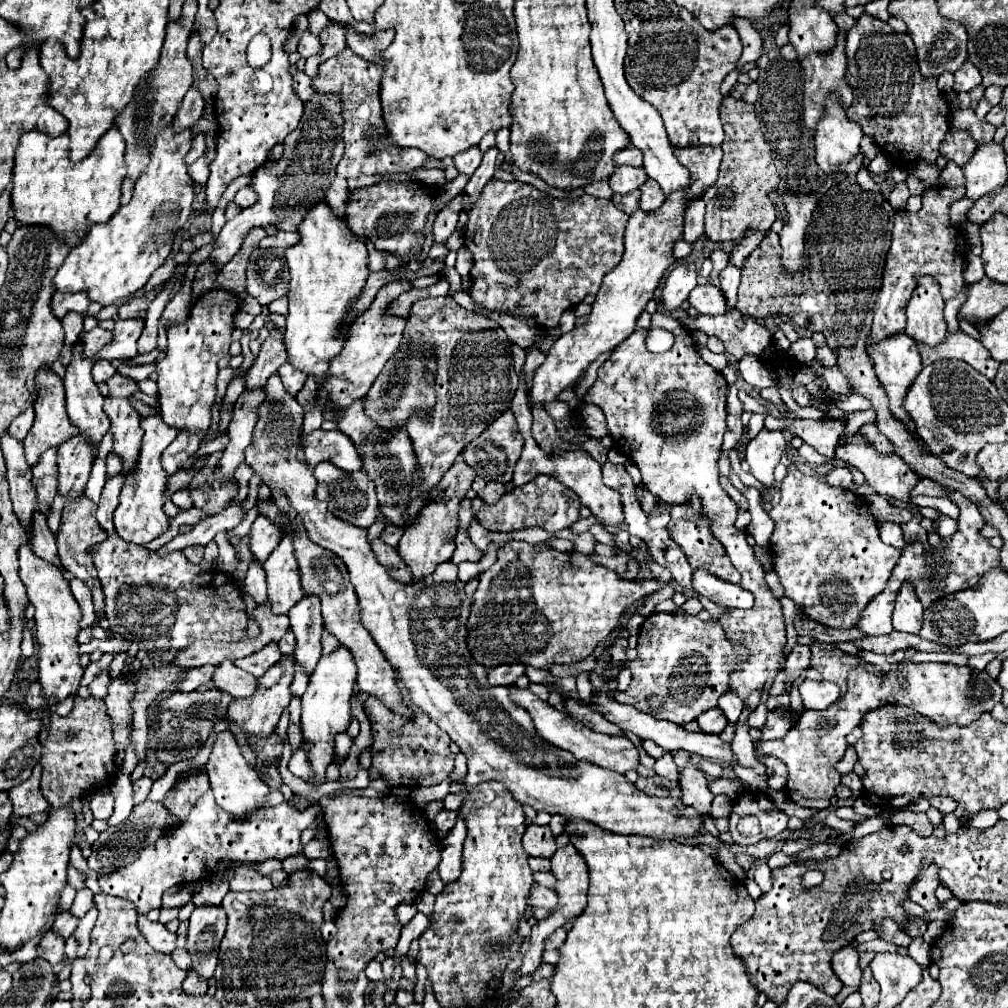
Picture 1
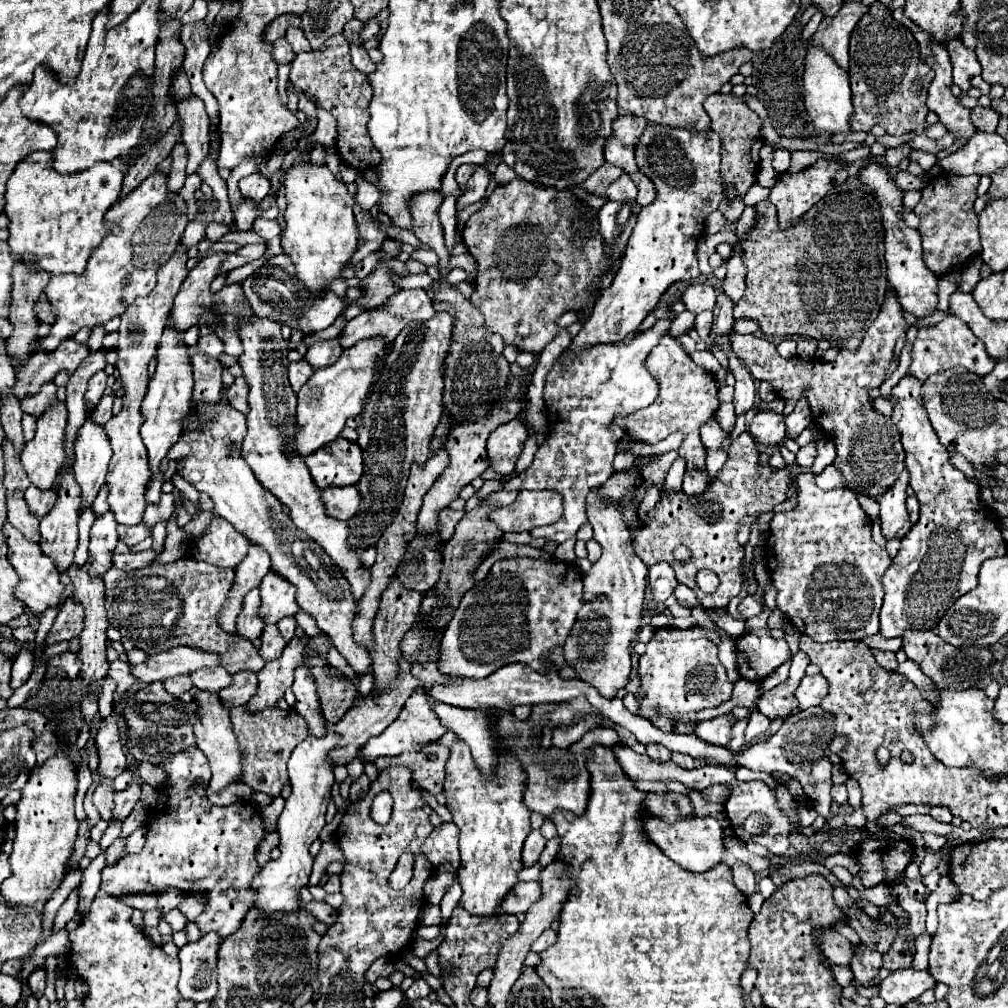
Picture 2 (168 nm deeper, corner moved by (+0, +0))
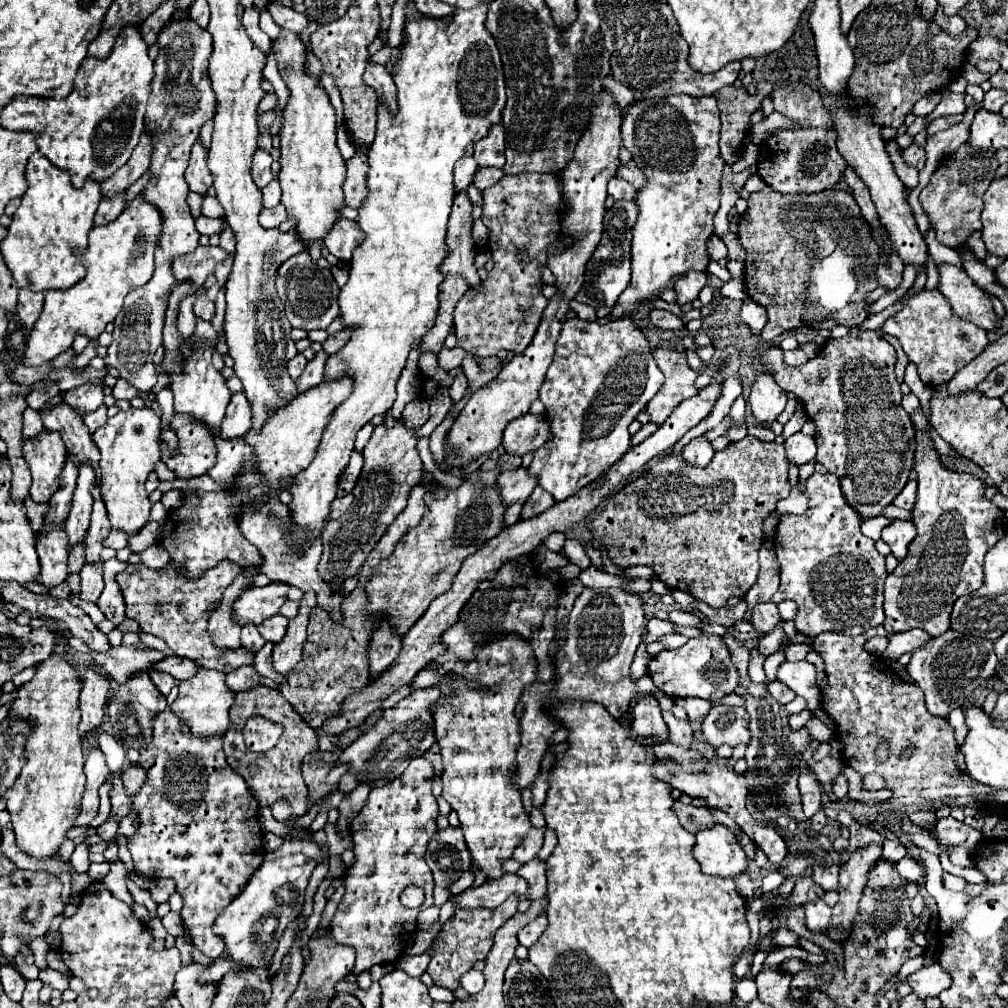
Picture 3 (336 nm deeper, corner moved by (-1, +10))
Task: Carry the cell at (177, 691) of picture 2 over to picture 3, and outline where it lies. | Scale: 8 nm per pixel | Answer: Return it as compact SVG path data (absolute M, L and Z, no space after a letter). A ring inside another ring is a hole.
M149 673L149 677L151 677L151 681L153 681L153 685L159 689L159 691L163 691L163 695L167 697L169 695L169 691L173 689L173 685L175 685L175 679L171 677L171 675L167 675L167 673Z

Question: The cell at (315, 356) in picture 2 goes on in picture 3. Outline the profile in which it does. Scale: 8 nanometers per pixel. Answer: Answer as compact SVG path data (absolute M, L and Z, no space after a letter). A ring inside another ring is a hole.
M319 351L319 353L315 355L315 359L307 363L305 373L301 373L301 377L299 377L297 383L295 383L295 385L297 385L297 393L295 393L295 395L303 393L303 391L309 391L311 387L315 387L315 385L321 383L325 361L327 361L327 355L325 355L323 351Z

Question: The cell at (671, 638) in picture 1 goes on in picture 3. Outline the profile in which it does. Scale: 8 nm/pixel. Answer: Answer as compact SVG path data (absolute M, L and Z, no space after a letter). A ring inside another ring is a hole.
M703 635L689 639L687 645L675 651L661 651L649 663L649 675L653 683L669 697L699 697L707 701L719 701L733 693L739 685L739 673L731 663L729 651L719 635Z

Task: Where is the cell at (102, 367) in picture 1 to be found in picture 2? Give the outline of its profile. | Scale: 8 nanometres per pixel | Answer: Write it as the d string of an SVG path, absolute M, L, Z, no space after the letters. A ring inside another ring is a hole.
M98 371L96 375L90 377L88 391L86 391L86 397L84 397L84 401L86 401L88 407L96 407L98 405L100 397L104 395L104 389L106 389L106 377L108 375L104 371Z

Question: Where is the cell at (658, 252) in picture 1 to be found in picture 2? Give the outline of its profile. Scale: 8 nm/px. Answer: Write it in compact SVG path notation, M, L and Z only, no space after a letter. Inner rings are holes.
M650 123L636 145L636 163L640 171L652 179L658 197L638 213L620 269L616 271L612 285L602 291L602 297L594 305L594 311L580 333L560 355L562 367L574 363L576 355L588 351L588 347L622 341L638 329L668 285L674 281L690 281L700 275L698 259L694 255L696 243L704 235L706 217L718 209L722 199L720 137L714 131L692 135L686 129Z

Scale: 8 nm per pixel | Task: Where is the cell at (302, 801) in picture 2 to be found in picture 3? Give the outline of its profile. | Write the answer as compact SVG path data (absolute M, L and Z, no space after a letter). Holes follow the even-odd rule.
M303 853L279 857L273 861L263 861L263 865L249 879L243 893L235 897L225 907L225 911L217 917L217 923L213 925L213 933L217 933L223 939L225 949L217 959L213 959L213 963L205 969L205 973L201 973L199 981L219 987L221 979L229 971L255 969L255 967L267 969L273 963L273 955L277 951L279 939L283 937L287 925L303 909L305 889L313 869L315 869L315 861L305 857Z

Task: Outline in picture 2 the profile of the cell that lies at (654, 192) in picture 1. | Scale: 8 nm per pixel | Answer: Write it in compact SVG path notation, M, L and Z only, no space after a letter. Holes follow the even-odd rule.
M640 171L630 173L630 177L632 177L632 181L638 185L638 197L636 197L636 201L638 201L642 207L644 207L644 205L650 205L650 203L656 199L654 183L652 183L646 175L642 175Z

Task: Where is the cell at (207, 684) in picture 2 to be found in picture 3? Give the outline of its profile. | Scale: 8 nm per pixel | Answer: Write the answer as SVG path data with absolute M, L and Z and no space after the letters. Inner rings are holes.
M165 657L161 661L157 661L157 665L153 665L153 669L149 671L159 671L159 673L167 673L177 681L189 679L193 677L193 673L197 673L197 663L191 659L183 659L183 657Z

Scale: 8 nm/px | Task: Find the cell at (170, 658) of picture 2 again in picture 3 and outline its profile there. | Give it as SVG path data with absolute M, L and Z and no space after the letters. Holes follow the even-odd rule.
M69 637L69 647L73 651L89 653L93 657L94 665L105 673L105 677L109 677L115 683L125 683L135 671L149 669L149 665L153 665L159 659L163 659L161 651L155 651L155 649L139 651L139 649L127 647L127 645L113 647L109 653L97 653L97 651L89 649L77 637Z

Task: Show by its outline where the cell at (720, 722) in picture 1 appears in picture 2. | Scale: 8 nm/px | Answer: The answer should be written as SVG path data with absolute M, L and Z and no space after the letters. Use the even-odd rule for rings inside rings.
M728 713L728 715L718 715L714 719L708 719L708 721L700 721L696 725L696 735L708 743L714 743L714 745L728 745L730 741L730 729L732 725L736 723L734 715Z

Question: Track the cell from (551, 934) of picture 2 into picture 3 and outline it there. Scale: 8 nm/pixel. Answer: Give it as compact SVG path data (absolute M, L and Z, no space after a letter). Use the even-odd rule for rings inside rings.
M539 915L535 921L531 921L529 925L525 925L525 929L521 929L521 933L517 933L517 939L523 947L531 947L545 931L547 927L547 917Z

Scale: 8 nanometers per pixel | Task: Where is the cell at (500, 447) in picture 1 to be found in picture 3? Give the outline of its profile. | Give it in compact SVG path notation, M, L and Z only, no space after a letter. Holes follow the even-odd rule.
M527 413L505 427L503 449L513 455L525 455L537 451L551 439L551 425L545 415Z

